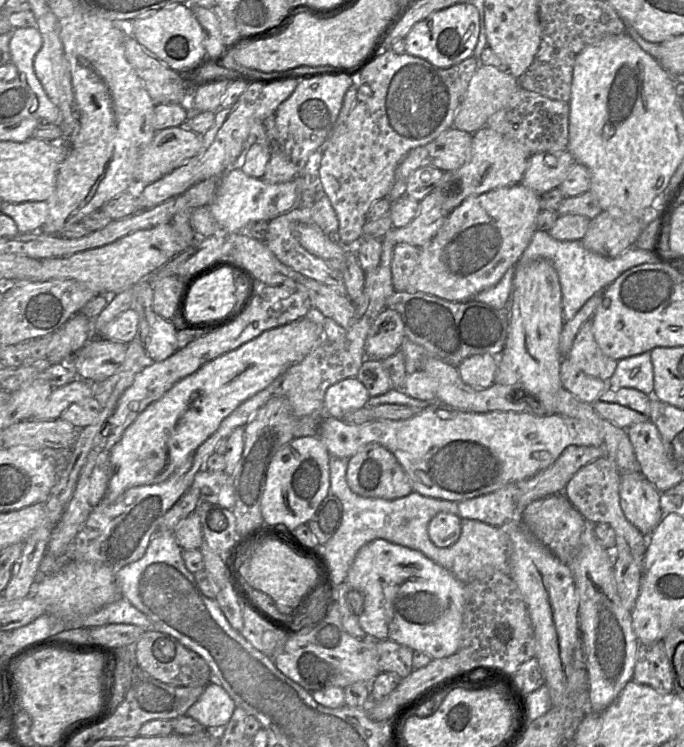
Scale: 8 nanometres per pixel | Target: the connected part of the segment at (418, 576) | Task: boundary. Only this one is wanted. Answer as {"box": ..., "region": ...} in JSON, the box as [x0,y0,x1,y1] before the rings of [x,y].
{"box":[345,539,465,659],"region":[[[384,539],[373,540],[357,553],[345,580],[364,594],[365,609],[358,622],[367,636],[374,640],[390,640],[420,651],[431,659],[455,654],[461,644],[465,608],[465,584],[424,554]]]}

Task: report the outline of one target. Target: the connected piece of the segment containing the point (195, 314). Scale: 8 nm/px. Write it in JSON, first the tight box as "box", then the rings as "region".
{"box":[185,267,235,322],"region":[[[223,267],[193,285],[186,300],[185,316],[190,322],[215,320],[232,310],[235,303],[233,272]]]}

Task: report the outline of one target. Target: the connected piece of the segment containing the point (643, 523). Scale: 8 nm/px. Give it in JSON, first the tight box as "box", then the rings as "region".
{"box":[620,472,662,537],"region":[[[641,472],[620,477],[620,506],[627,520],[649,537],[662,519],[661,493]]]}

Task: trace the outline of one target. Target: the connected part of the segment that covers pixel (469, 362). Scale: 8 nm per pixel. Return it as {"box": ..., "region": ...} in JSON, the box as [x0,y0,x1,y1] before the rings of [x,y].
{"box":[458,354,498,389],"region":[[[477,354],[465,359],[458,367],[461,380],[474,389],[486,389],[495,382],[498,357]]]}

